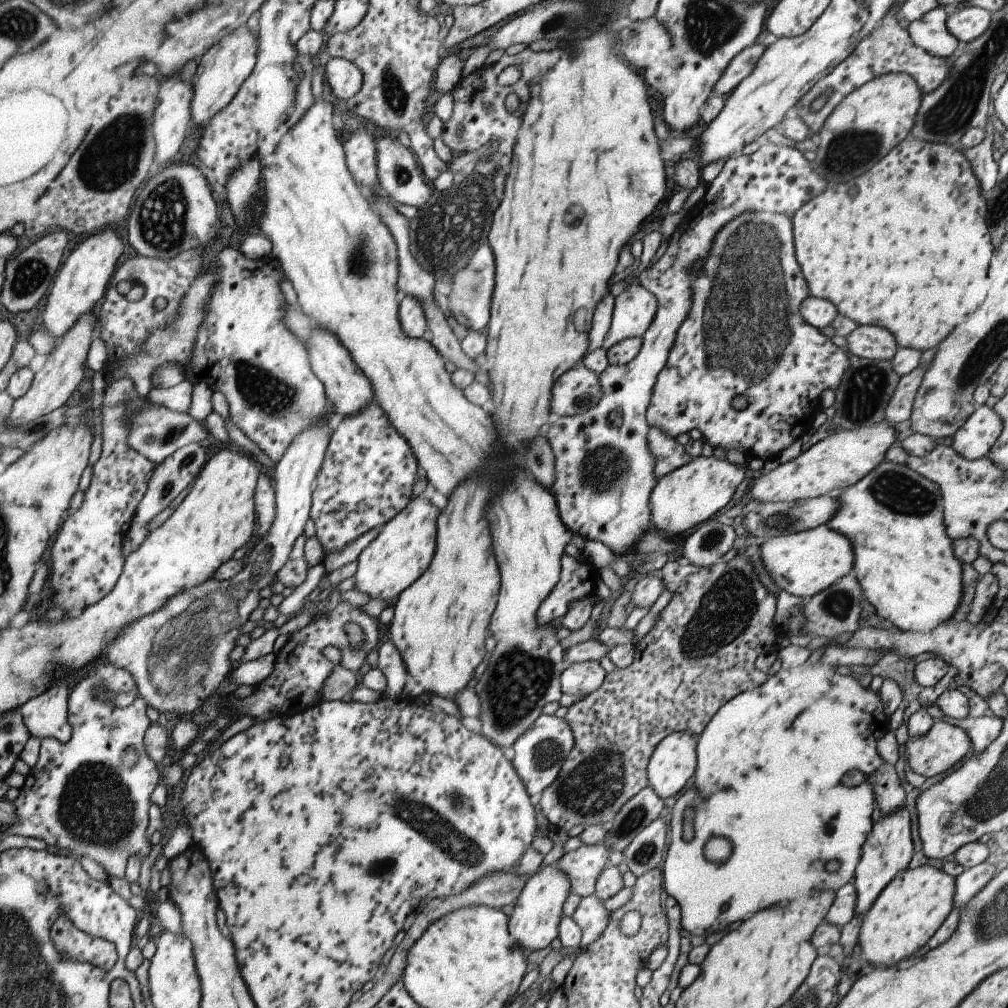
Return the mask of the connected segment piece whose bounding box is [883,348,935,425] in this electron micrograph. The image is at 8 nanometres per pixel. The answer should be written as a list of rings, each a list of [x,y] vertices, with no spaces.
[[[935,348],[922,352],[918,366],[915,366],[909,374],[901,376],[895,386],[895,391],[891,394],[885,410],[883,410],[884,421],[889,425],[899,424],[910,418],[913,400],[921,383],[923,372],[929,368],[929,362],[933,360]]]

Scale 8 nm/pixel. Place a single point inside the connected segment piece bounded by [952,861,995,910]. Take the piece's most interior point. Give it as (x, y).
(969, 882)

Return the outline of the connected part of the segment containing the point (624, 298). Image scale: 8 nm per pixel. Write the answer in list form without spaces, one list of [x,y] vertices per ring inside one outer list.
[[[632,282],[614,298],[607,337],[603,350],[627,338],[640,338],[653,321],[655,298],[637,282]]]

